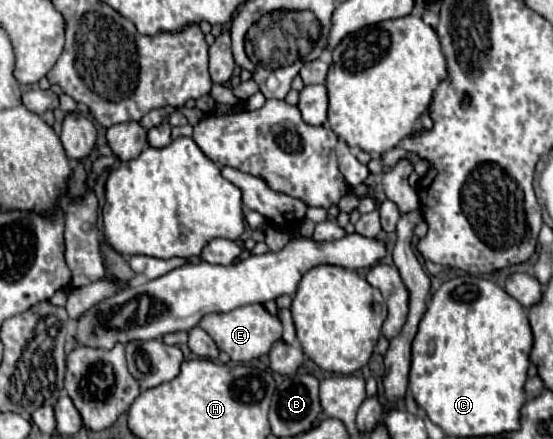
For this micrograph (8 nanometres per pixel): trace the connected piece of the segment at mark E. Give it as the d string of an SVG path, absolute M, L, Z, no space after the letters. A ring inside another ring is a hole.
M255 305L255 309L237 309L237 315L205 315L199 327L207 331L207 335L217 343L217 347L237 363L245 363L261 355L267 355L273 343L277 343L283 333L279 317L267 313L263 305Z

